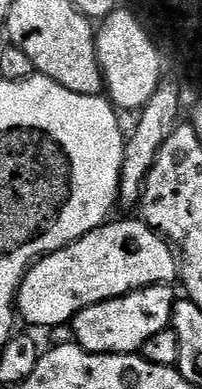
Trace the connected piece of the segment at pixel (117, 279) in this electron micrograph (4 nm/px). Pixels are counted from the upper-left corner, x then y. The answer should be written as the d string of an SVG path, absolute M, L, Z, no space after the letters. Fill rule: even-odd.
M117 220L101 224L96 230L81 236L73 244L43 256L30 268L16 297L16 312L30 324L49 330L61 324L70 324L74 315L88 306L96 306L117 296L127 296L153 284L173 285L180 276L180 260L175 249L154 228L141 220Z

